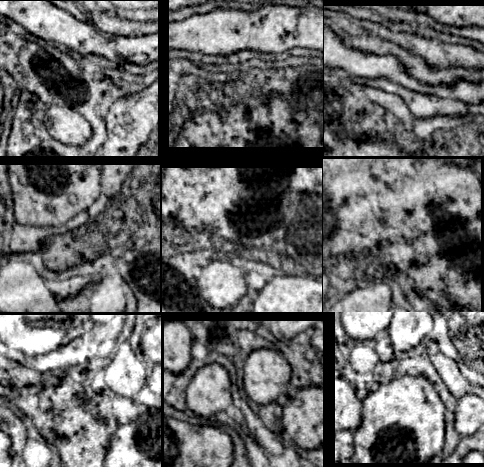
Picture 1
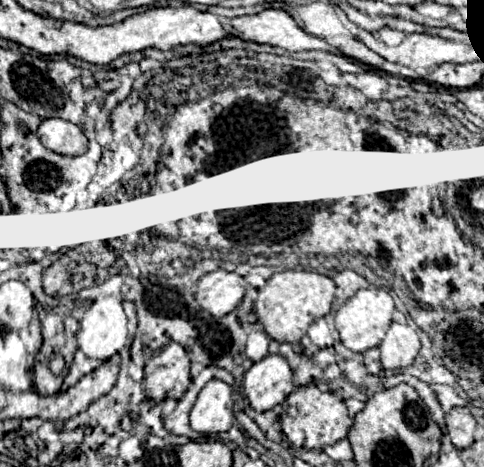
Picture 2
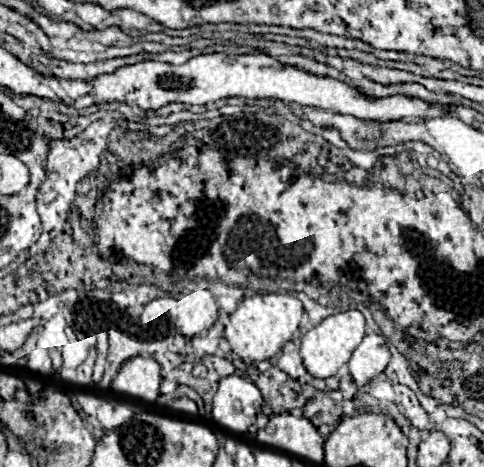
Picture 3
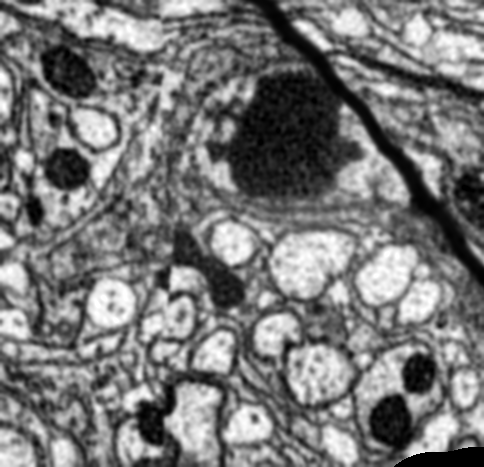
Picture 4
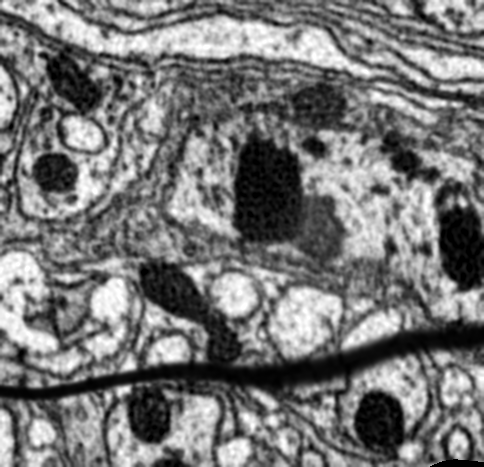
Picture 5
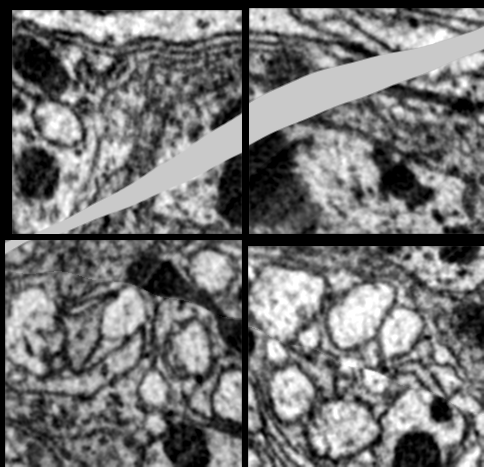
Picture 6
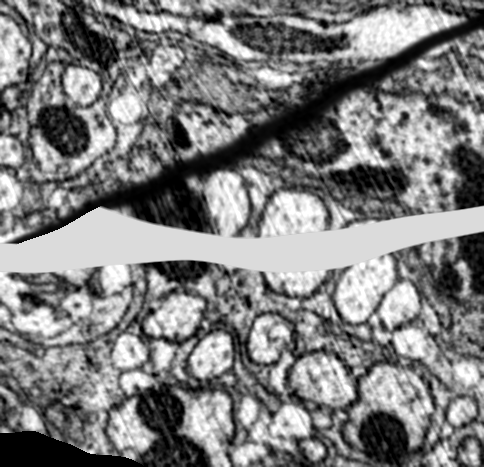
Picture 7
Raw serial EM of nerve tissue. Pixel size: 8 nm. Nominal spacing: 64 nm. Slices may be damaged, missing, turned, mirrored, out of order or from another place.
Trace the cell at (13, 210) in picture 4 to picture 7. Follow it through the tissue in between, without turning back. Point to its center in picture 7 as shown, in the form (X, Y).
(1, 150)

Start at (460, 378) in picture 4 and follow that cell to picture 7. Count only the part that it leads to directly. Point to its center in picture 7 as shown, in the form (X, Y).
(463, 410)

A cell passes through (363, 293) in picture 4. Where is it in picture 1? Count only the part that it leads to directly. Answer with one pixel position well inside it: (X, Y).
(366, 313)

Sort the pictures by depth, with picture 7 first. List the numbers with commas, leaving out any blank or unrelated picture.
7, 3, 1, 5, 6, 2, 4

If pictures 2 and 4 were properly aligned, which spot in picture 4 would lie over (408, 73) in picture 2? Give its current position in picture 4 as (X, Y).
(431, 74)

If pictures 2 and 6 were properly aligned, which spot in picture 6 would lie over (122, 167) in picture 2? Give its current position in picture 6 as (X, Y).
(120, 156)

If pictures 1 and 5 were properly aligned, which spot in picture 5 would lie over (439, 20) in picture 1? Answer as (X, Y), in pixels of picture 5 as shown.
(447, 30)

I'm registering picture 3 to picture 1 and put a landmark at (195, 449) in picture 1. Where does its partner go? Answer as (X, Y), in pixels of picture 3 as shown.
(178, 443)

